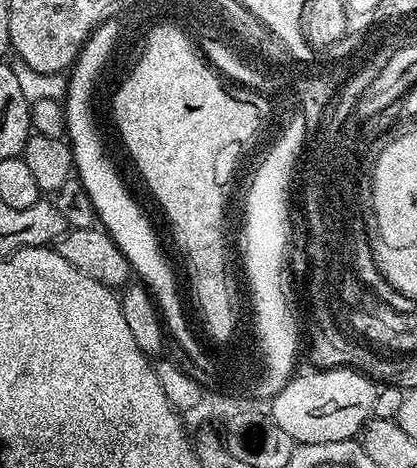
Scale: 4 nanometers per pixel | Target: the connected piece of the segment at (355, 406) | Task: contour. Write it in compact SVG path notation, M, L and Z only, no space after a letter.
M318 369L308 371L302 377L293 375L281 391L271 400L271 416L287 435L297 445L314 445L315 443L335 443L336 441L348 441L356 438L364 429L366 421L370 420L373 412L374 382L370 381L364 373L356 369Z

